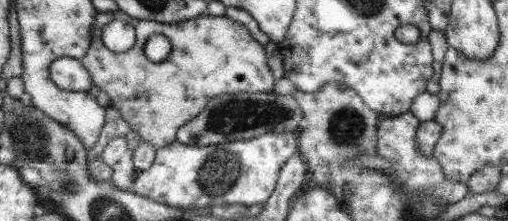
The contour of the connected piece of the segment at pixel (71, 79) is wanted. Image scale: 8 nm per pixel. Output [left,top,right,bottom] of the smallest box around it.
[50,58,93,93]

